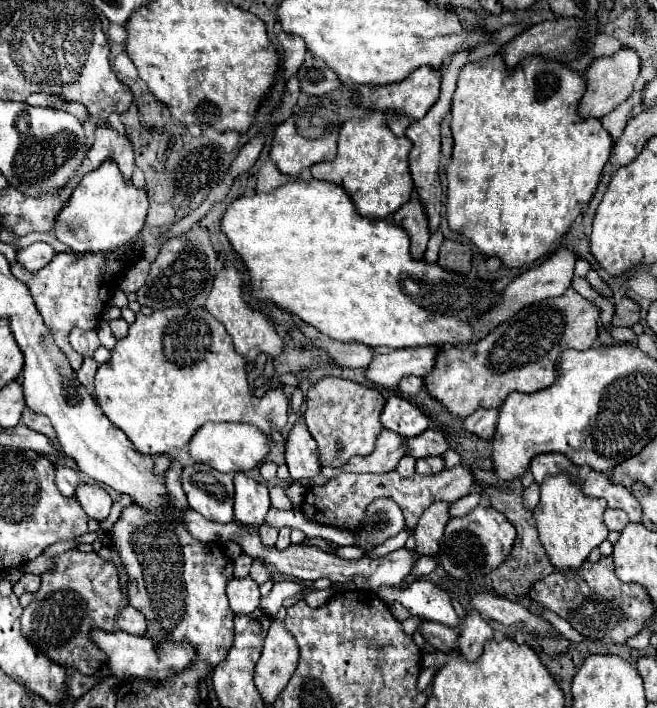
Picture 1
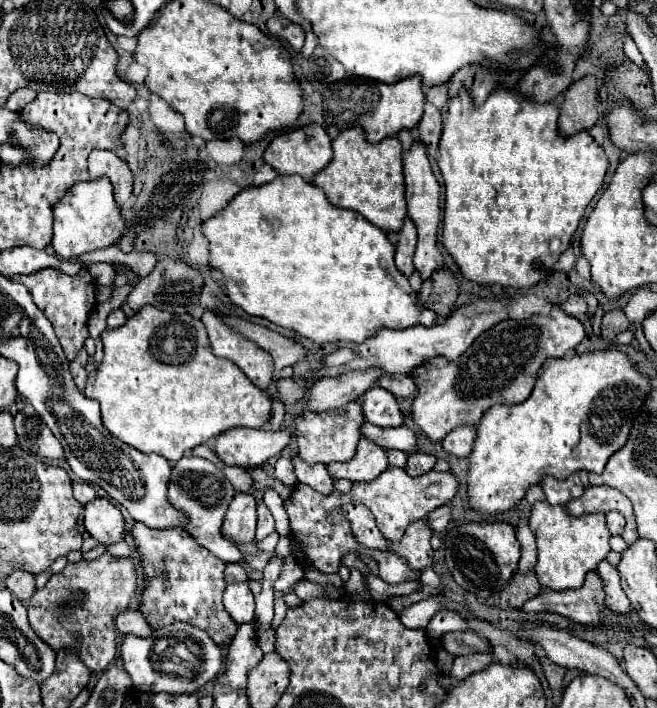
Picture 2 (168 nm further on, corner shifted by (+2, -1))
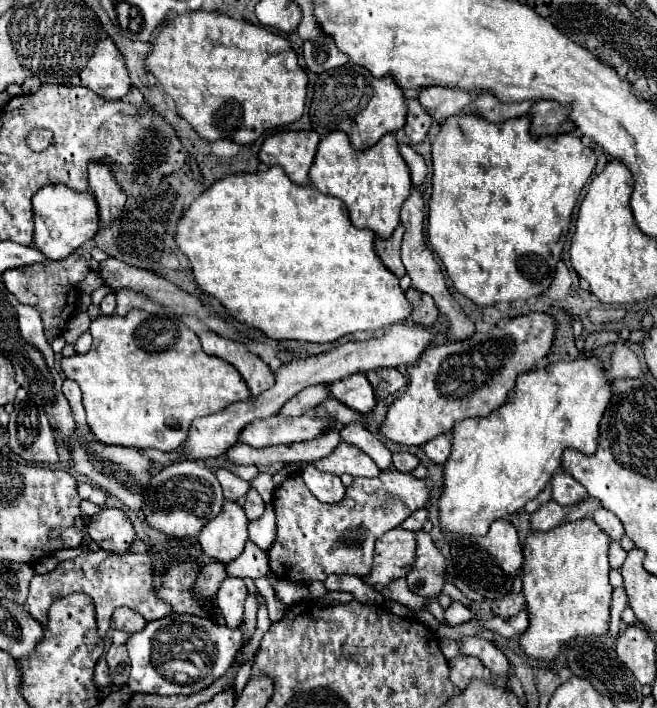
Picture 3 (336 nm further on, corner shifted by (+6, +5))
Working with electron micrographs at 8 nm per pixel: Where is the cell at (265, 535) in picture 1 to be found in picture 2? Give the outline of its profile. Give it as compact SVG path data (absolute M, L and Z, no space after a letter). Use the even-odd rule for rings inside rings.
M259 502L259 504L257 504L257 534L255 534L255 540L263 540L263 538L269 536L273 530L275 530L273 516L271 516L269 508L267 508L263 502Z

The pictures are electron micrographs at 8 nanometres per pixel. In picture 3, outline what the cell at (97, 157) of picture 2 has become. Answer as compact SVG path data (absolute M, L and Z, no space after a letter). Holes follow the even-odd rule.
M97 160L89 162L89 188L97 198L101 222L113 222L113 218L117 218L125 206L125 192L109 164Z

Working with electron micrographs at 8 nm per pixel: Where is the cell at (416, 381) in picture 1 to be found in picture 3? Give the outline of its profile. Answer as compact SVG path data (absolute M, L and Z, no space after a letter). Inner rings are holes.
M395 368L375 370L373 374L367 374L367 380L371 382L377 398L387 398L391 394L397 394L397 392L401 392L407 386L405 376L399 370L395 370Z

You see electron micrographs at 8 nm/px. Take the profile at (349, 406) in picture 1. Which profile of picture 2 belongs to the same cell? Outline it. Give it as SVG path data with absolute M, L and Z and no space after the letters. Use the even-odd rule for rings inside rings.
M349 402L345 408L339 410L327 410L321 414L303 412L295 420L297 430L297 454L301 460L309 464L329 464L329 462L347 462L353 458L357 450L357 442L361 438L361 424L363 424L363 412L359 402Z

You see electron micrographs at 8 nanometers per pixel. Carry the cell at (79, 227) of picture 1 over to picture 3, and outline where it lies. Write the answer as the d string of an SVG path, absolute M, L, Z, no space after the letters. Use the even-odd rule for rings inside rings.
M49 184L33 196L35 214L35 248L41 250L49 260L67 258L81 244L91 240L101 226L97 200L93 192L77 192L65 184Z

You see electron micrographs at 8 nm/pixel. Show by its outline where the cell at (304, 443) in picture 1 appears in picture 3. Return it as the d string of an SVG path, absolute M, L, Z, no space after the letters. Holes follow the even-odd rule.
M305 464L301 468L301 476L303 476L307 488L311 490L311 494L315 498L319 498L321 502L331 502L333 504L333 502L339 502L339 498L345 496L345 486L339 480L339 476L325 474L311 464Z

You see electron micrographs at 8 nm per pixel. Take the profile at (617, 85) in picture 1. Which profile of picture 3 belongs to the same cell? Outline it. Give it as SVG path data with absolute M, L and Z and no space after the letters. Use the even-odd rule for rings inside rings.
M539 100L533 104L529 116L531 116L531 132L535 136L543 134L563 134L575 130L575 124L569 120L569 106L563 106L559 102L547 102Z

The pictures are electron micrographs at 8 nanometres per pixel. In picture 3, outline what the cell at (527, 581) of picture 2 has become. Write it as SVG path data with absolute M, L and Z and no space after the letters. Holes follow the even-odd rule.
M509 592L509 594L503 596L501 602L493 602L493 606L491 606L491 610L497 616L515 616L523 608L525 608L525 596L523 596L523 592L519 592L519 594Z

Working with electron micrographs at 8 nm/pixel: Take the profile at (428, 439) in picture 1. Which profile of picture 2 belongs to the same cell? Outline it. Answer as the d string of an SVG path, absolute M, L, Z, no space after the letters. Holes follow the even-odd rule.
M365 422L361 426L361 436L375 442L381 448L395 448L405 454L415 452L415 434L409 428L377 428L375 424Z

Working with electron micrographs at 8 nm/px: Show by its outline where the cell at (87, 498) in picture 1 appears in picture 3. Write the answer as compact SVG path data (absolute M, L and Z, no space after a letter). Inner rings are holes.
M101 508L97 514L89 516L87 534L103 550L111 550L119 554L127 552L127 548L135 540L133 526L125 516L125 512L119 508Z

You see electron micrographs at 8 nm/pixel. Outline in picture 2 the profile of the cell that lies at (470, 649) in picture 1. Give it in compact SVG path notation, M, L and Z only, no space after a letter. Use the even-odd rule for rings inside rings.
M477 652L477 654L469 654L469 656L457 656L453 660L451 670L447 672L449 678L453 680L465 680L467 676L481 672L485 666L491 664L491 654L489 652Z

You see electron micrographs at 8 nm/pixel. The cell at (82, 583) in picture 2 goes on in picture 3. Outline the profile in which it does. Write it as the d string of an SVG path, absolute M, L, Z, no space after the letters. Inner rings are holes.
M99 548L97 552L89 552L89 550L81 552L75 560L59 562L53 572L47 572L43 576L33 576L25 606L29 614L41 626L45 626L51 604L73 592L81 592L93 598L95 614L97 614L97 630L101 638L107 636L109 626L111 626L111 614L119 606L129 606L131 610L139 612L145 620L159 620L171 614L169 606L165 606L165 602L161 602L153 594L153 566L147 554L129 554L129 552L117 554L117 552L109 552L103 548Z

